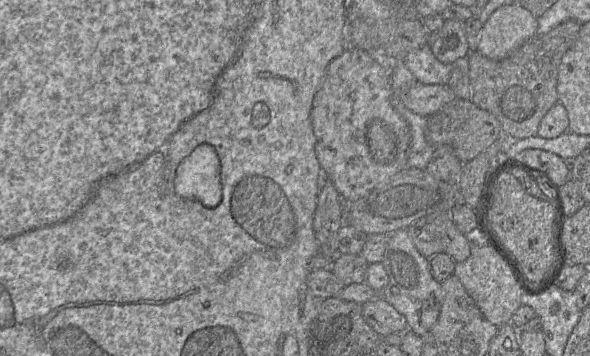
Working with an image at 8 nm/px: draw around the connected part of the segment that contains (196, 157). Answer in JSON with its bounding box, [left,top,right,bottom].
[174,145,222,207]

